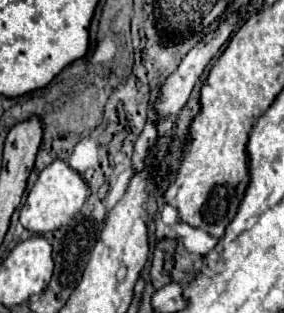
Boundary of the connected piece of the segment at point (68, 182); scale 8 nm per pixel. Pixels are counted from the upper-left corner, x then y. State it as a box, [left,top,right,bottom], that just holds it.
[19,160,87,234]

